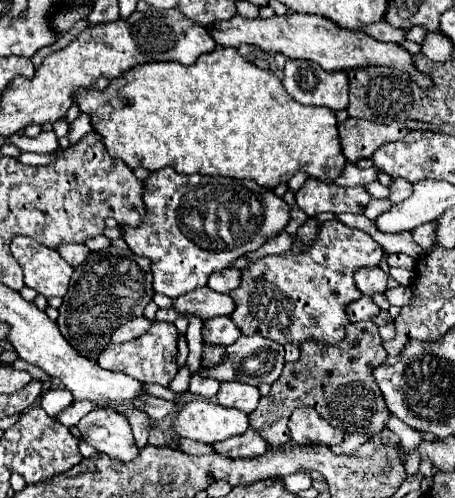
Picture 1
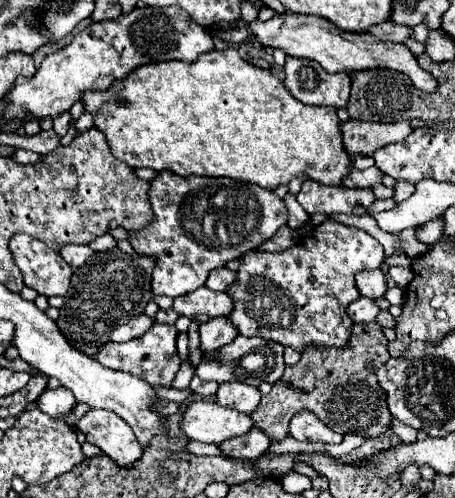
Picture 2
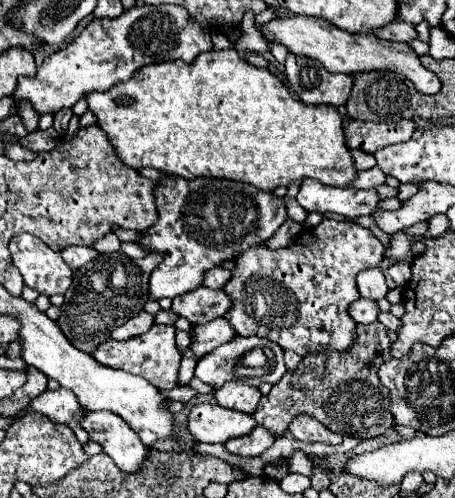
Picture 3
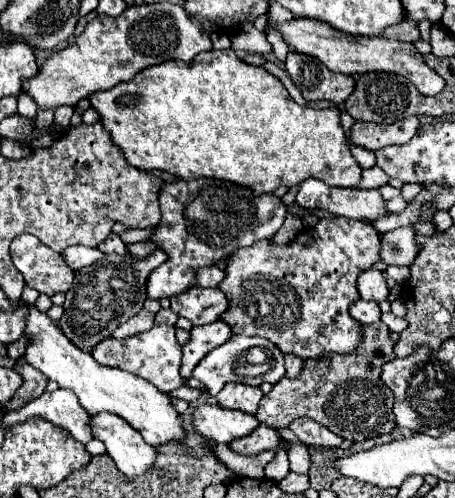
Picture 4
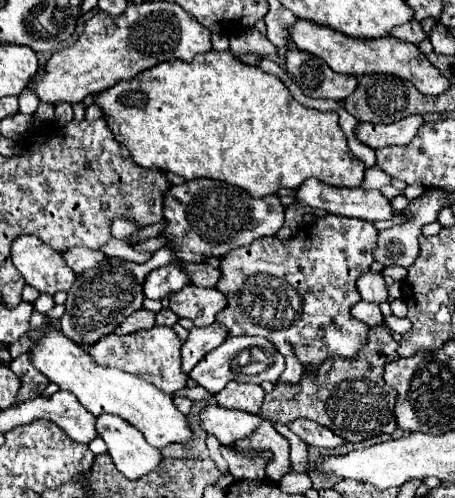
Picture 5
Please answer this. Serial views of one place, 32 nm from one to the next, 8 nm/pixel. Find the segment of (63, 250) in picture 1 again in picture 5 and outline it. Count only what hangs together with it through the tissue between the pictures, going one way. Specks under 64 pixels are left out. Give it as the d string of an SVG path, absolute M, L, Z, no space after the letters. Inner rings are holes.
M78 246L78 248L66 250L64 260L76 274L80 274L80 272L86 272L88 268L96 268L96 264L102 264L106 260L106 256L100 250L90 250L90 248Z

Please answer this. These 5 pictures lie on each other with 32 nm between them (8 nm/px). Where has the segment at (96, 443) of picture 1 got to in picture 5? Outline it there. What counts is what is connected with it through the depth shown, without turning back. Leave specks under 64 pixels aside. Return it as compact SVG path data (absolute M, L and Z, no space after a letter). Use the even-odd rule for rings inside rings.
M102 414L102 416L98 416L96 428L98 428L100 438L108 444L108 454L112 456L118 472L122 472L128 480L138 480L140 476L146 476L148 472L154 472L160 466L162 452L158 448L152 448L144 440L144 434L138 428L134 428L132 424L128 424L126 420L122 420L120 416Z

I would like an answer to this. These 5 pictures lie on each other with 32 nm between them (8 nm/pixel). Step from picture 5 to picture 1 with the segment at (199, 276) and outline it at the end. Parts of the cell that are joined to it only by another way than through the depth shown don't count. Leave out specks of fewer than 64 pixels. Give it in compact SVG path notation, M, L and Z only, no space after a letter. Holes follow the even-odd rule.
M224 268L224 272L214 272L208 278L208 286L222 294L228 294L238 284L240 284L240 270L232 270L232 268Z

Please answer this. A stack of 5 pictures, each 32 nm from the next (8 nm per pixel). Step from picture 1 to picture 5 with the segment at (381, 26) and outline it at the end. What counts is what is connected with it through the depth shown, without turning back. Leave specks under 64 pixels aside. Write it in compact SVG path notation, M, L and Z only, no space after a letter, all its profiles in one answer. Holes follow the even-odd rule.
M410 20L410 24L402 24L402 26L396 26L390 36L394 38L400 38L400 40L406 40L406 42L414 42L414 44L420 44L422 40L428 38L428 34L422 30L420 22L418 20Z

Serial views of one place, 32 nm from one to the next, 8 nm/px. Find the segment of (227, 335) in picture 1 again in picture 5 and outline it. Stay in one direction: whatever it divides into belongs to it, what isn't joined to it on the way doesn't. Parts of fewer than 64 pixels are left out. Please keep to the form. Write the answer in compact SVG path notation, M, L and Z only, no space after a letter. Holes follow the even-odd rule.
M218 324L208 328L192 328L190 338L182 344L182 370L188 374L208 352L226 340L226 330Z

